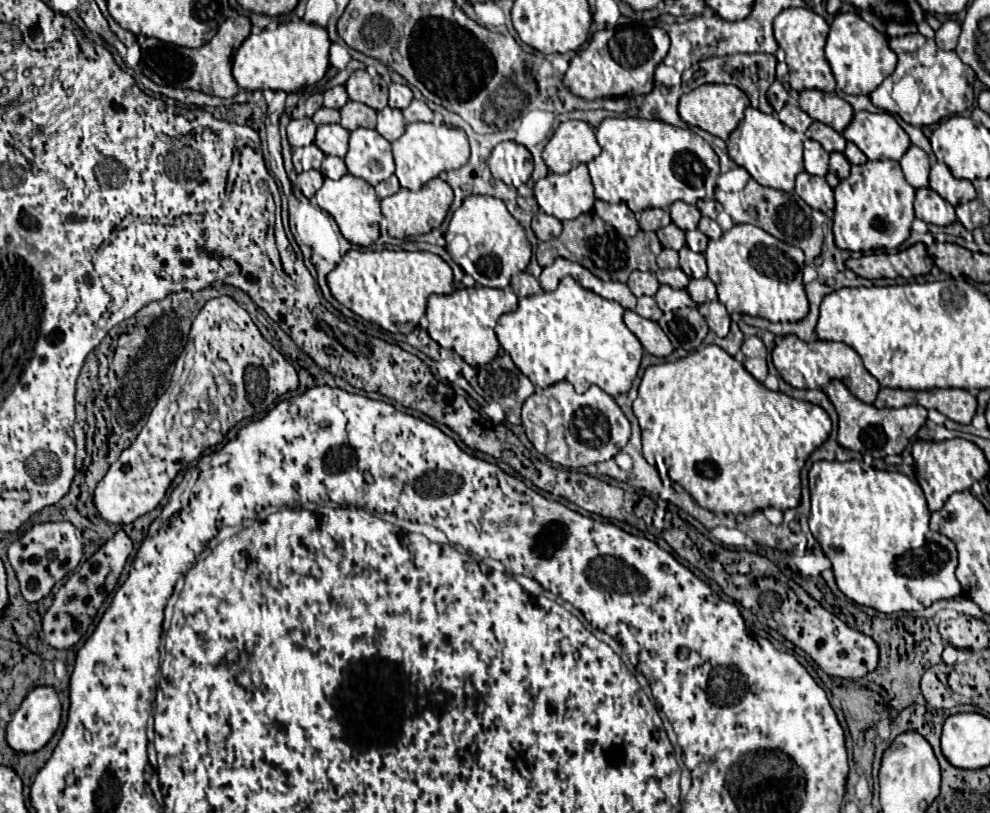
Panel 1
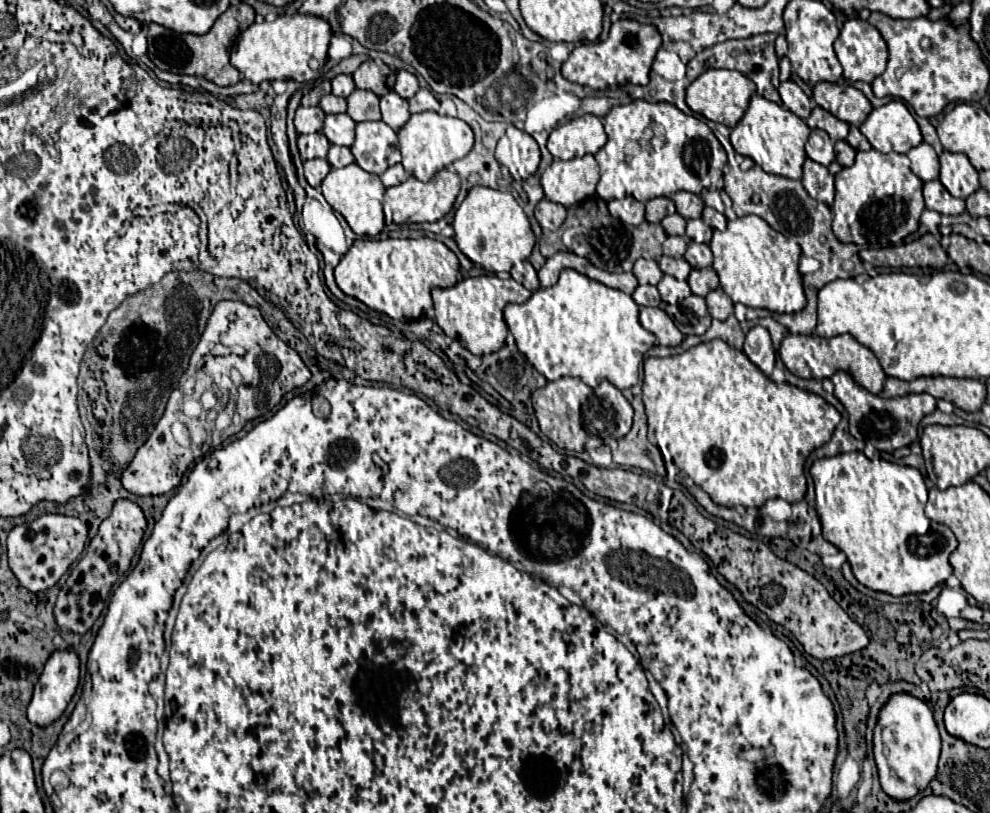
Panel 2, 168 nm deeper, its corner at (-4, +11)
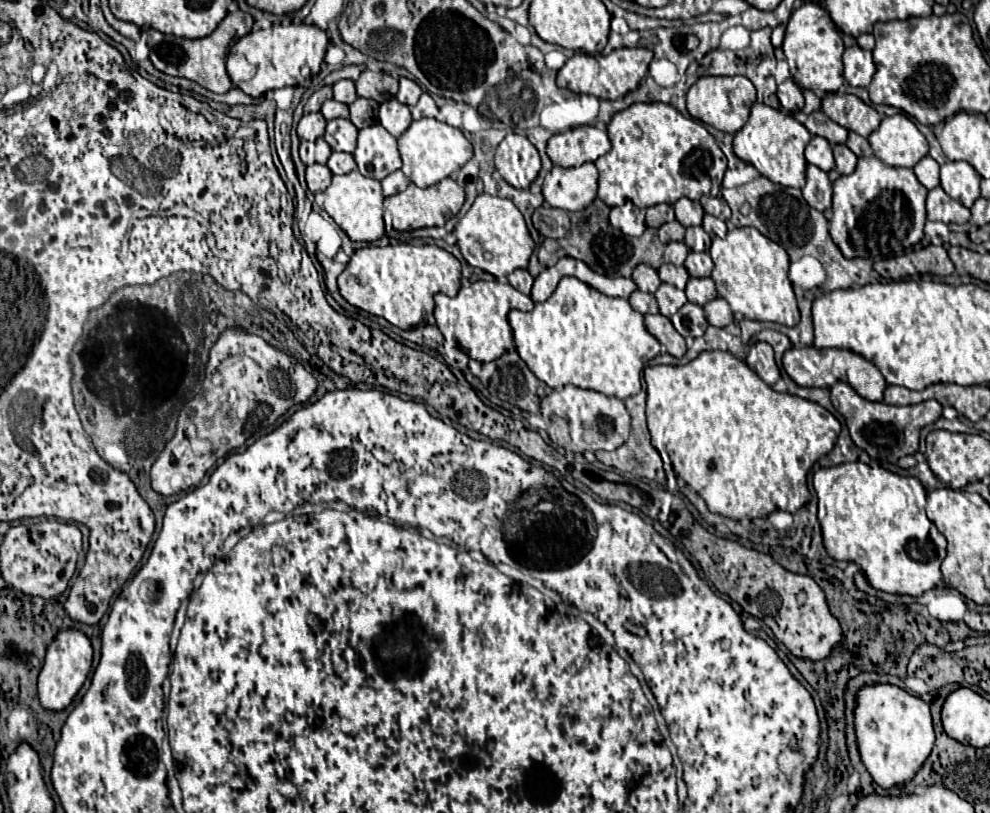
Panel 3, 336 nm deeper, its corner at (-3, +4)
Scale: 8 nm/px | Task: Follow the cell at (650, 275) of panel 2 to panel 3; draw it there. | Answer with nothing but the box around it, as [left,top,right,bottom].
[633,265,661,293]

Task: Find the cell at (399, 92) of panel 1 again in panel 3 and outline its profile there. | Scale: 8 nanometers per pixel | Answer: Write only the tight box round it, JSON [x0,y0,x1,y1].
[397,77,421,105]

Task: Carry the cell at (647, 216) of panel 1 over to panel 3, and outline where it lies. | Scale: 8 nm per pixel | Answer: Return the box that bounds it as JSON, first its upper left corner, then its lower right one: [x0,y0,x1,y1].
[647,205,675,227]

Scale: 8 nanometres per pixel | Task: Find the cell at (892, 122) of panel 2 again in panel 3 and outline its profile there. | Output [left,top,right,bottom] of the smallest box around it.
[867,113,929,167]

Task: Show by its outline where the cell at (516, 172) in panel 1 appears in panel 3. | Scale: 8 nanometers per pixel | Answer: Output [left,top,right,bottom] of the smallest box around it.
[495,133,541,189]

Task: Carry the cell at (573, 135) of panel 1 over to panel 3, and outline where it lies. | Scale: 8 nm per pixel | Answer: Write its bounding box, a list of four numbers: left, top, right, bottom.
[547,125,609,167]

